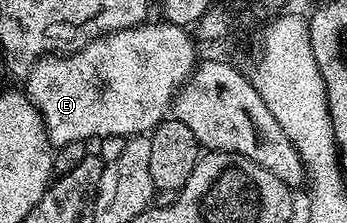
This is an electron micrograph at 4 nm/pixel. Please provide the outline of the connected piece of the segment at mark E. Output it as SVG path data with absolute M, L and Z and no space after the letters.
M157 19L154 25L136 25L134 29L120 29L96 37L73 53L40 57L33 64L29 76L24 78L23 89L33 106L40 111L49 142L55 147L76 141L89 143L92 142L92 137L100 139L119 135L128 139L148 135L166 120L173 98L177 96L185 80L192 75L199 61L196 47L198 48L186 26Z

